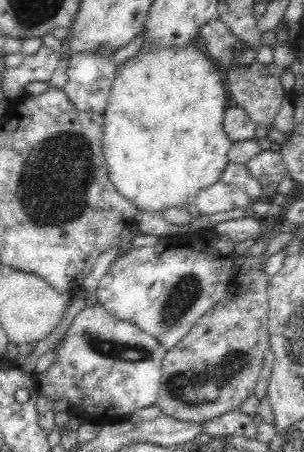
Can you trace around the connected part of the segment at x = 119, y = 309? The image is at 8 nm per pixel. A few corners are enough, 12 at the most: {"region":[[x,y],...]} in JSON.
{"region":[[215,230],[117,256],[96,302],[169,351],[233,293]]}

